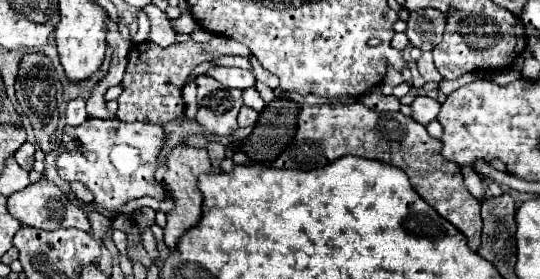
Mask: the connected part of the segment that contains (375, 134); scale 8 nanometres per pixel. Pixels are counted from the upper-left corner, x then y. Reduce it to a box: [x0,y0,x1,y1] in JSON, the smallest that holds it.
[270,102,480,250]

